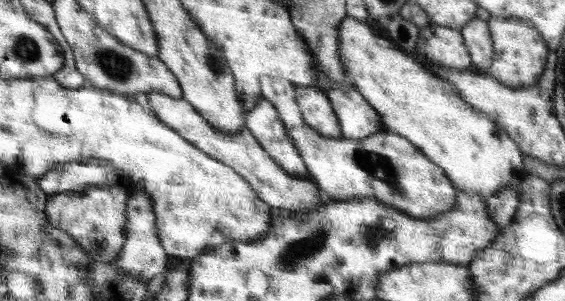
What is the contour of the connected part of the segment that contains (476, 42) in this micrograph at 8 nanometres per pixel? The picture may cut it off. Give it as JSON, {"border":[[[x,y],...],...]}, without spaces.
{"border":[[[479,18],[471,19],[460,31],[462,31],[473,61],[470,70],[475,72],[490,70],[494,50],[487,22]]]}

